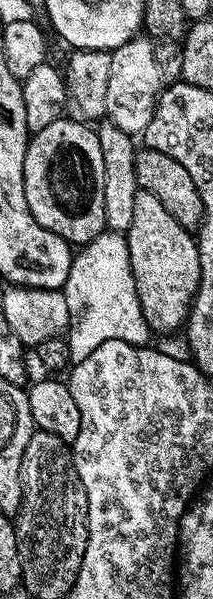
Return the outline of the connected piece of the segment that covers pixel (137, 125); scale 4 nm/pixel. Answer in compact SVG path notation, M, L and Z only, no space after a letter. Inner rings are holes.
M133 37L126 43L126 49L115 48L111 52L112 60L108 63L106 78L106 105L104 113L107 122L115 125L131 137L139 136L146 130L152 120L154 100L158 95L156 82L161 82L161 75L155 65L155 46L148 37ZM136 63L136 65L134 65Z

